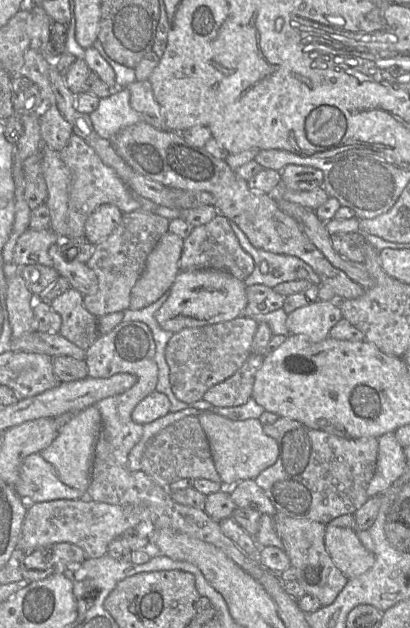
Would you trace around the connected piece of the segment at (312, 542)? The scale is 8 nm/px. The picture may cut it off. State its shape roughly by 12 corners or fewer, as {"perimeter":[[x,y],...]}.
{"perimeter":[[273,517],[296,581],[322,607],[348,582],[325,548],[326,525]]}

